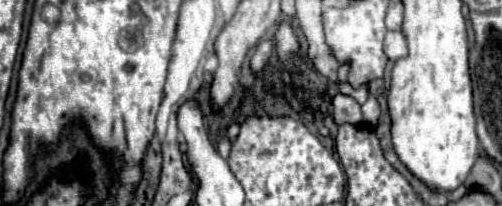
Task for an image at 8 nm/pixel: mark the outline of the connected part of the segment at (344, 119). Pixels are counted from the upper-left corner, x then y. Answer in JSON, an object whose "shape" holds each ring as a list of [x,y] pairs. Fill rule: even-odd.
{"shape":[[[336,93],[332,97],[332,117],[334,117],[334,123],[336,125],[342,125],[342,123],[362,123],[362,111],[360,111],[360,105],[348,97],[348,95],[342,95],[342,93]]]}

